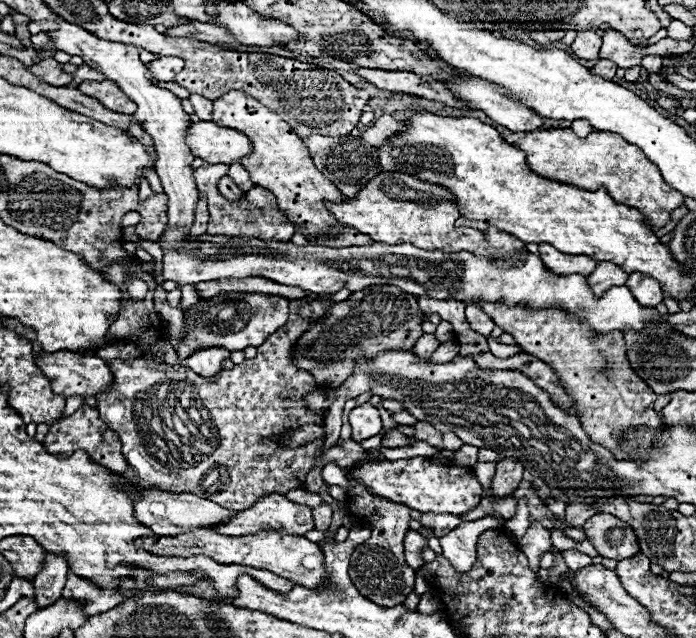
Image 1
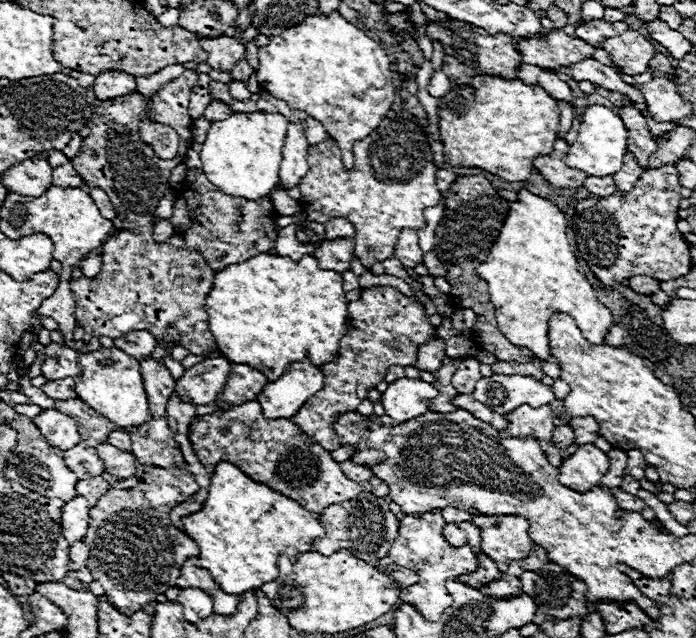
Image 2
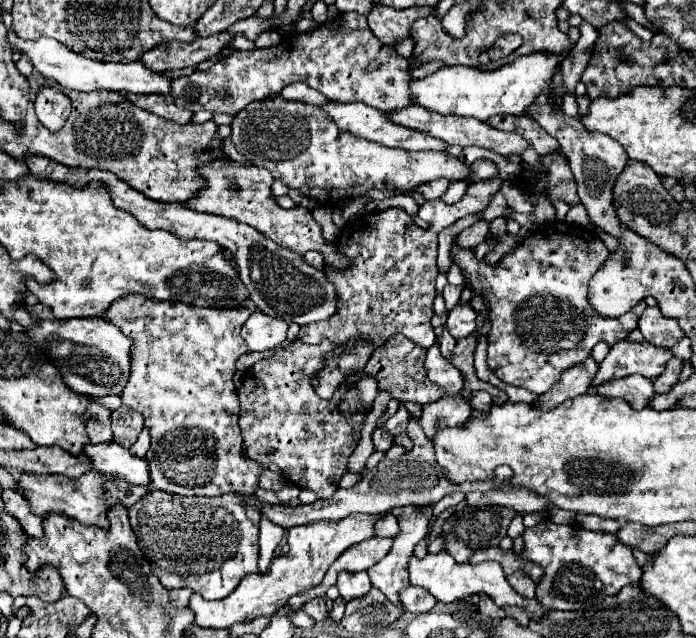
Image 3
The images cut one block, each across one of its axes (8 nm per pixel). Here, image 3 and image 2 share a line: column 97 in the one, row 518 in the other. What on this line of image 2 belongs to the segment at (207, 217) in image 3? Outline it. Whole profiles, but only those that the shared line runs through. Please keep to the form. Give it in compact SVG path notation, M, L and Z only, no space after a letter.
M191 497L174 507L169 514L169 519L174 526L180 529L181 518L200 510L201 507L202 504L195 502Z

